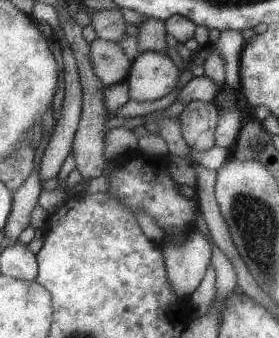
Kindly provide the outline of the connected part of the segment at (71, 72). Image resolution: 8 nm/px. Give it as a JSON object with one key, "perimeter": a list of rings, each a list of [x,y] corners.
{"perimeter":[[[67,42],[65,46],[62,45],[62,49],[65,96],[60,118],[55,124],[39,165],[39,177],[42,183],[59,175],[67,154],[73,150],[73,138],[81,119],[83,88],[77,60]]]}

